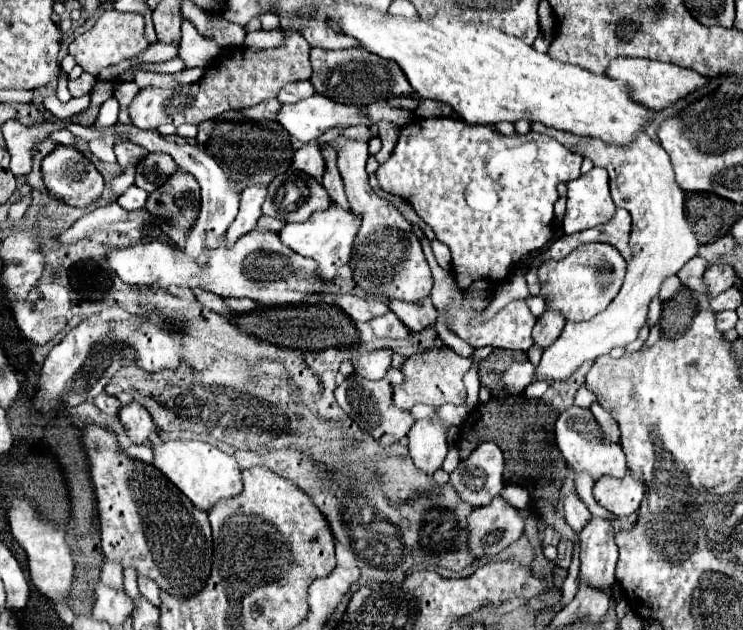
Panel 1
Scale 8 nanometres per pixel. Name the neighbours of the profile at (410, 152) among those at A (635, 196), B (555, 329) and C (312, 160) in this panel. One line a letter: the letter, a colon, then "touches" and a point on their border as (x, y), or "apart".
A: touches (559, 142)
B: touches (532, 331)
C: apart

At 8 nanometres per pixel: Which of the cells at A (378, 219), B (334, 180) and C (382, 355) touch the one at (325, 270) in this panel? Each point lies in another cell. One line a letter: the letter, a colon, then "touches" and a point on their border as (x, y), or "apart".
A: touches (356, 234)
B: touches (340, 207)
C: apart

